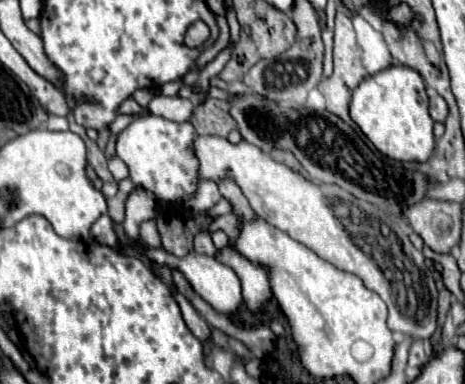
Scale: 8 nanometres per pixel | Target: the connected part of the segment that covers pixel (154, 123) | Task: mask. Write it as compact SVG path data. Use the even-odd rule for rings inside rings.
M145 115L135 119L117 139L117 155L129 167L129 177L135 185L151 191L161 207L183 205L197 193L199 185L199 159L195 157L193 141L197 137L195 127L187 123L173 123L163 117Z

